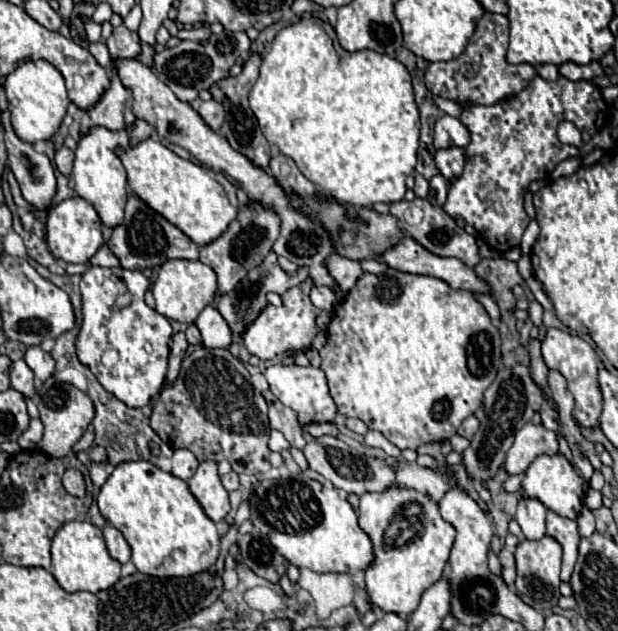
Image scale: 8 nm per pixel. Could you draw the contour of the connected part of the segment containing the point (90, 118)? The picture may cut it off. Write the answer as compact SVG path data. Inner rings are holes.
M111 72L111 86L103 94L103 98L81 118L81 128L79 128L81 136L85 136L95 126L103 126L109 130L123 130L125 128L123 112L127 98L129 90L119 82L115 72Z

